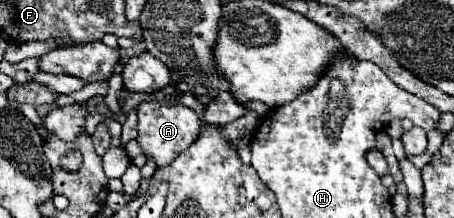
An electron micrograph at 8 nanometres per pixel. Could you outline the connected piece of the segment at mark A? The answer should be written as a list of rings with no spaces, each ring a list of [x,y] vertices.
[[[141,102],[137,106],[137,120],[139,120],[139,136],[137,142],[147,158],[153,158],[157,168],[165,168],[173,162],[175,156],[179,156],[183,150],[187,150],[197,136],[201,134],[201,120],[197,114],[183,106],[183,104],[167,104],[167,102]]]

